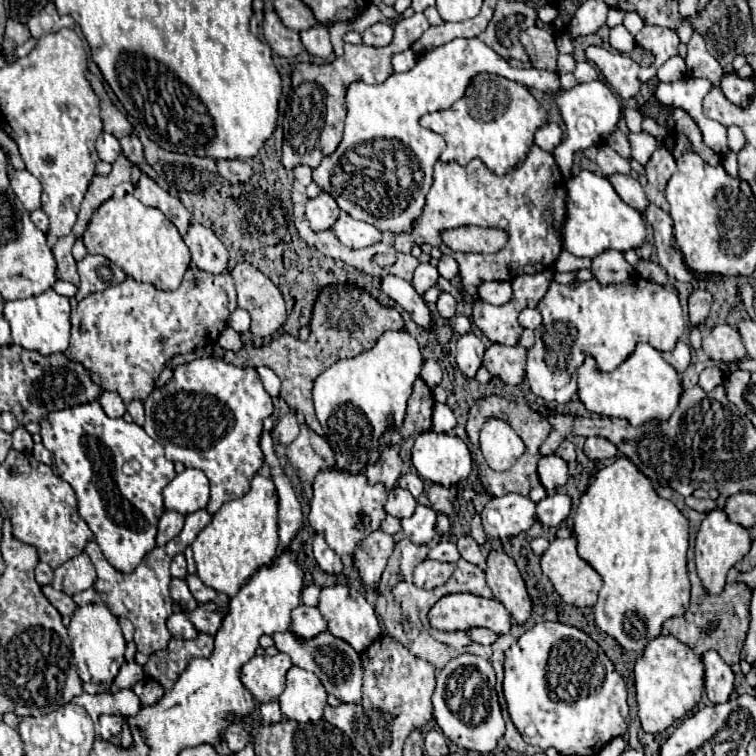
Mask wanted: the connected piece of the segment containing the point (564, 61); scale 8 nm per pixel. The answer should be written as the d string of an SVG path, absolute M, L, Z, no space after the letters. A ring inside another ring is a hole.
M559 55L557 73L563 75L563 73L573 73L573 71L575 71L575 59L573 59L573 55Z

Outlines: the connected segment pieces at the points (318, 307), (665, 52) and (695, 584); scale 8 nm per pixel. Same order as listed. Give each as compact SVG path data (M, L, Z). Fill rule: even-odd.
M329 285L325 287L317 303L313 307L313 317L311 317L311 335L305 341L307 349L277 349L277 341L271 341L269 345L263 347L249 347L245 353L245 345L233 353L225 351L223 359L227 363L245 367L259 367L261 363L277 373L277 377L283 383L281 389L281 399L297 413L305 417L305 423L309 429L321 436L325 436L320 423L318 422L313 401L311 401L311 389L317 375L323 373L323 369L331 367L335 361L345 359L345 357L355 357L375 345L375 341L385 333L385 331L399 331L403 327L403 319L395 309L381 307L367 291L351 287L351 285Z
M645 25L637 35L635 35L637 45L643 49L651 51L655 55L655 69L659 69L667 59L677 55L679 47L679 37L671 29L663 29L659 25Z
M689 553L689 581L691 581L691 605L689 613L679 617L679 621L667 619L663 623L663 635L673 635L679 639L685 639L685 643L695 651L695 653L705 653L709 649L715 649L721 659L727 665L733 665L739 661L739 653L749 629L749 603L751 603L751 589L743 583L733 583L725 585L723 593L713 597L705 591L701 585L701 579L697 577L693 555ZM699 609L699 611L697 611Z

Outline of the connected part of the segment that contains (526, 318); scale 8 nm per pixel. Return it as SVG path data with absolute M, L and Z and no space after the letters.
M523 309L519 315L519 323L525 329L537 329L541 325L541 313L537 309Z

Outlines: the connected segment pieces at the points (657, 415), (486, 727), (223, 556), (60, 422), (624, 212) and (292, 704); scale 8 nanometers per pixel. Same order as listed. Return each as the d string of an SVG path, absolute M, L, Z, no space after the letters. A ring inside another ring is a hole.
M639 343L627 361L611 373L599 371L593 357L585 357L583 365L577 369L577 395L585 409L607 417L623 417L633 427L639 427L649 419L669 419L677 407L681 391L677 371L663 361L657 349L647 343Z
M459 655L451 659L437 673L437 687L433 691L433 715L443 735L457 747L491 753L497 747L499 737L505 733L501 707L495 693L495 673L489 661L477 655Z
M255 475L251 481L251 491L235 501L225 503L211 519L211 523L197 535L193 547L197 575L199 579L227 597L235 597L239 587L247 583L247 579L257 571L257 567L267 565L279 545L277 537L277 511L279 499L275 485L269 477Z
M99 401L49 413L49 417L41 421L41 439L43 445L55 457L57 475L73 487L77 497L77 513L93 531L95 541L99 543L105 559L117 571L131 573L143 561L143 557L155 547L157 521L165 511L161 493L163 487L175 477L173 463L167 461L163 455L163 445L151 439L137 423L127 423L125 419L107 417ZM133 459L139 463L139 471L133 475L125 475L123 465Z
M587 169L579 171L567 181L567 217L563 221L561 237L563 247L575 257L597 257L607 249L625 253L627 249L637 249L647 237L645 221L641 213L621 201L607 177L591 173Z
M293 665L287 671L287 685L279 697L279 705L287 719L299 723L319 721L327 705L327 693L315 673Z

